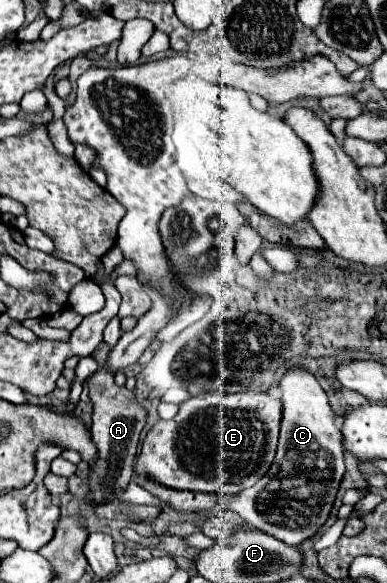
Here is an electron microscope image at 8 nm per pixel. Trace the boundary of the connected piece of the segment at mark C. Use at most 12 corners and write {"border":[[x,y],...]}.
{"border":[[311,371],[283,373],[275,461],[225,509],[299,545],[329,517],[343,437]]}

